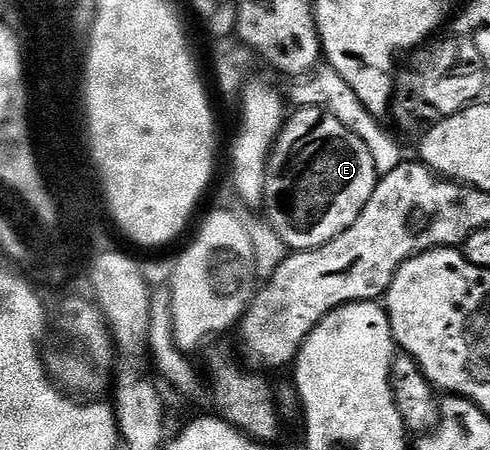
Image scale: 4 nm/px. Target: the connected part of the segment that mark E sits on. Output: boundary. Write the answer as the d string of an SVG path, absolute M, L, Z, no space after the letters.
M295 107L287 115L282 131L266 158L266 181L262 195L265 219L278 232L287 249L307 252L310 248L319 248L344 234L344 230L360 218L360 210L368 206L368 198L372 198L379 179L376 162L368 146L364 146L364 142L360 142L358 135L344 126L340 118L332 115L327 108Z

